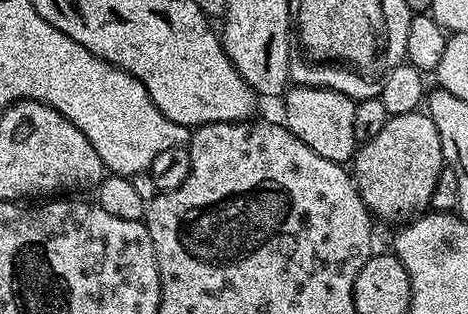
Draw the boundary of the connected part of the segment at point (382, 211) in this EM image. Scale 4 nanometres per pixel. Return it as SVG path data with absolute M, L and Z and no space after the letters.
M424 111L389 116L384 127L370 141L365 142L352 158L352 176L358 184L362 202L377 220L379 217L382 221L406 223L415 215L421 214L429 206L426 204L433 199L442 173L444 174L444 162L440 131L436 131L436 123L432 123L432 119Z

